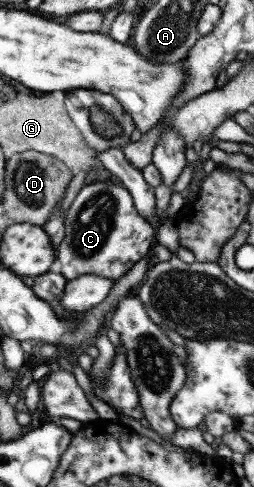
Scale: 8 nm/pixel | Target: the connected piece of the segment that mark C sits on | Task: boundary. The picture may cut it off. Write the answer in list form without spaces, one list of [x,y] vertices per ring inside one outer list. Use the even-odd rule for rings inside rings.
[[[111,181],[83,185],[70,209],[65,212],[65,237],[57,250],[57,259],[62,264],[61,276],[68,282],[83,275],[97,275],[114,282],[124,277],[135,264],[151,254],[156,240],[156,230],[134,207],[132,196],[126,187]]]

